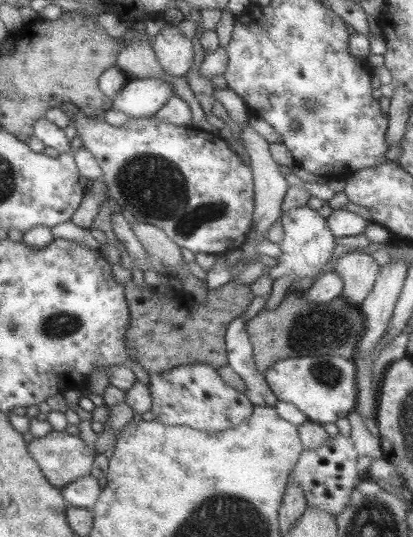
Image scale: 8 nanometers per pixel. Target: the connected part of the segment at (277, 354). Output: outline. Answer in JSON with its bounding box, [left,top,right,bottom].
[246,291,364,373]

